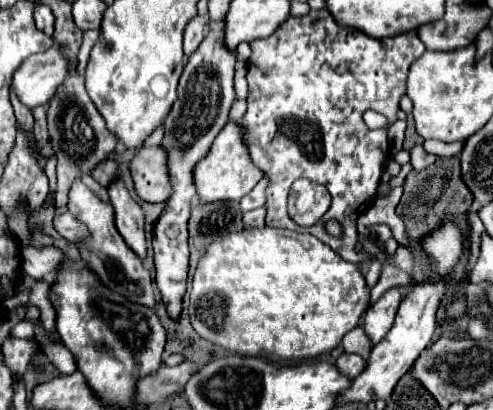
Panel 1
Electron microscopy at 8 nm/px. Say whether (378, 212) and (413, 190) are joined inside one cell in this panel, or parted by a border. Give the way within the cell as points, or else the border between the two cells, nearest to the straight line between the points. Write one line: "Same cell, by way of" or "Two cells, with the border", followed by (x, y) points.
Two cells, with the border (402, 187), (403, 194), (400, 198), (400, 203), (396, 206), (396, 214), (402, 219), (402, 222), (405, 226), (407, 239), (409, 239), (411, 243)

